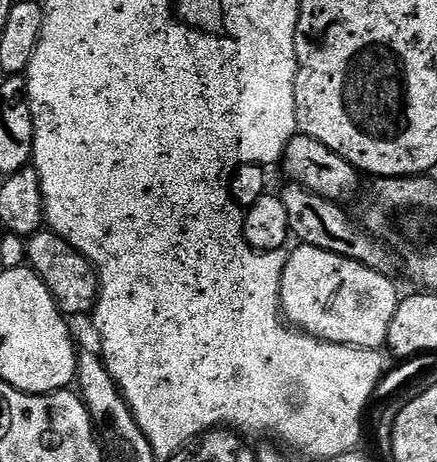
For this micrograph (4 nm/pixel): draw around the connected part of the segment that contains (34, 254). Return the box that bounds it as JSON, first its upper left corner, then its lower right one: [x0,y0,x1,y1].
[26,229,98,317]

